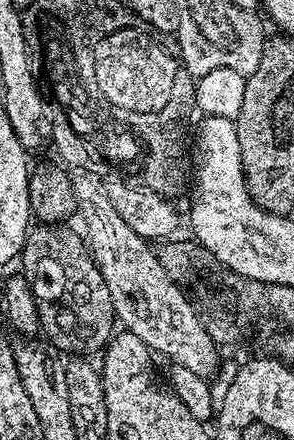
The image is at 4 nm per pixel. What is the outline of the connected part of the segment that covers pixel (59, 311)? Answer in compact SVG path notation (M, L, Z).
M36 226L29 231L28 241L20 253L19 263L24 263L22 275L28 279L30 290L38 306L40 332L43 339L53 344L62 354L75 354L80 358L88 358L107 348L118 328L114 302L110 298L110 286L106 286L106 278L102 278L100 268L79 231L68 226Z

